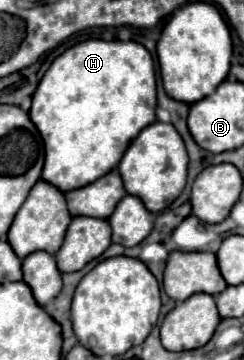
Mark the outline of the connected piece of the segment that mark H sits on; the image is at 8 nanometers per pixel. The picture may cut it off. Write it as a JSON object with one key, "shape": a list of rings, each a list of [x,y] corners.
{"shape":[[[90,38],[60,54],[40,80],[34,96],[30,118],[44,138],[44,172],[42,178],[60,192],[68,192],[114,170],[140,130],[156,120],[156,74],[150,52],[134,40],[96,40]]]}

